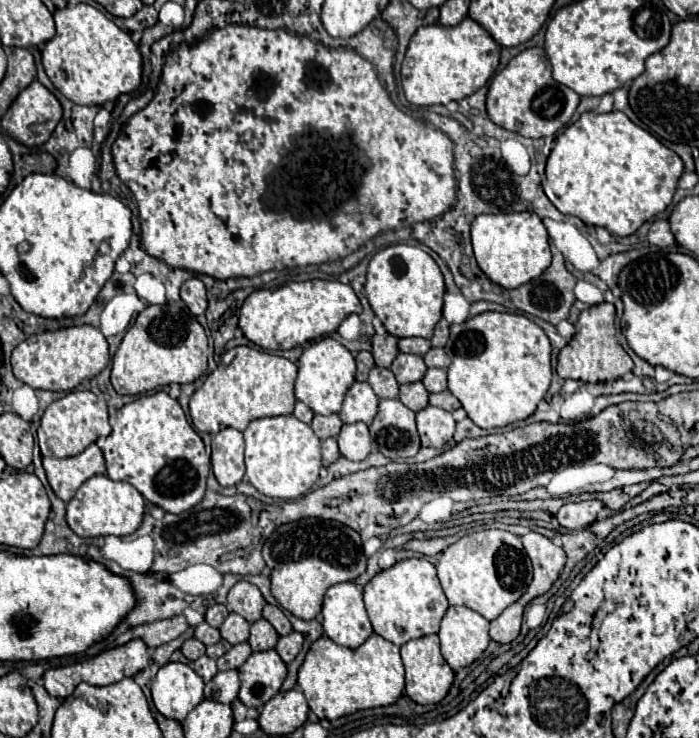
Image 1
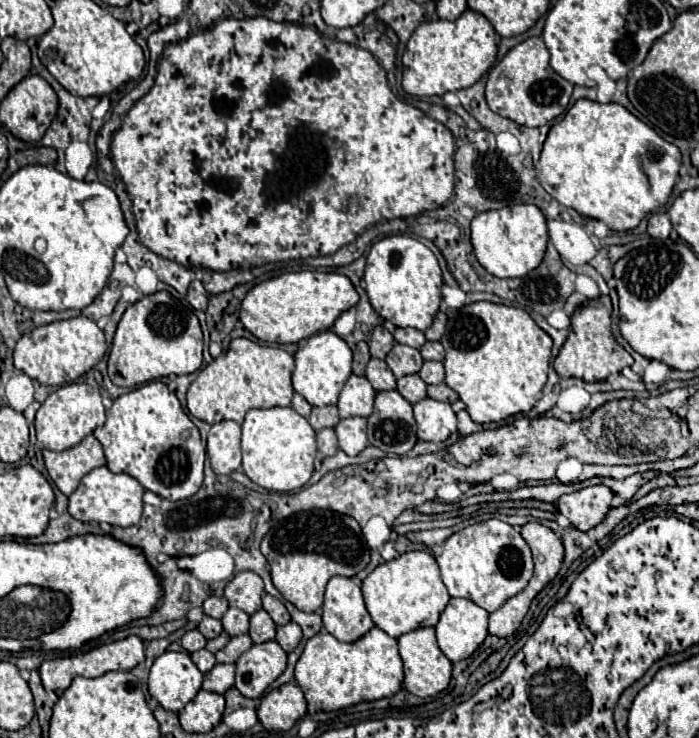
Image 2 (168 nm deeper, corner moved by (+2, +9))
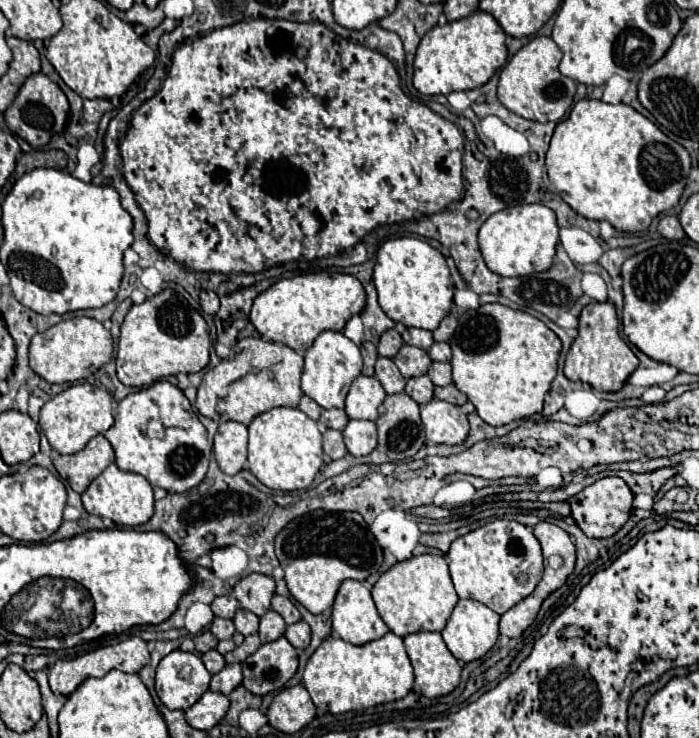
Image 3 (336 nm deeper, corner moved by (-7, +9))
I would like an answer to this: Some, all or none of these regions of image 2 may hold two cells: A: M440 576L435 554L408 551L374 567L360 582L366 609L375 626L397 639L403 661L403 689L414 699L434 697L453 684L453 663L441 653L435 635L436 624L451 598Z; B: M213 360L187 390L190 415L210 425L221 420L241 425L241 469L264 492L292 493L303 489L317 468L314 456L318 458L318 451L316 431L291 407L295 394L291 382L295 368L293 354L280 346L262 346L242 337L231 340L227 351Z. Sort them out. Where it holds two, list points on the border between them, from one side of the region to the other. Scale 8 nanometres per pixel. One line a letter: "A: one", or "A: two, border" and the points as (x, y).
A: two, border (434, 627), (417, 627), (402, 633), (396, 638)
B: two, border (290, 407), (253, 408), (244, 416), (240, 422), (241, 424)

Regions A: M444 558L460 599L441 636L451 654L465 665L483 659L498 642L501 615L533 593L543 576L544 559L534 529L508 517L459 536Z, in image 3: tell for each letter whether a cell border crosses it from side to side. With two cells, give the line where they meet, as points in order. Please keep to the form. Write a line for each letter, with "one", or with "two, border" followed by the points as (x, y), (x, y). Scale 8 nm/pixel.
A: two, border (460, 599), (476, 599), (500, 615)

